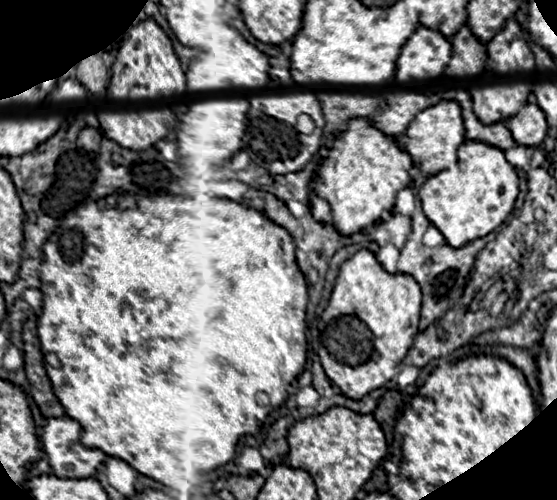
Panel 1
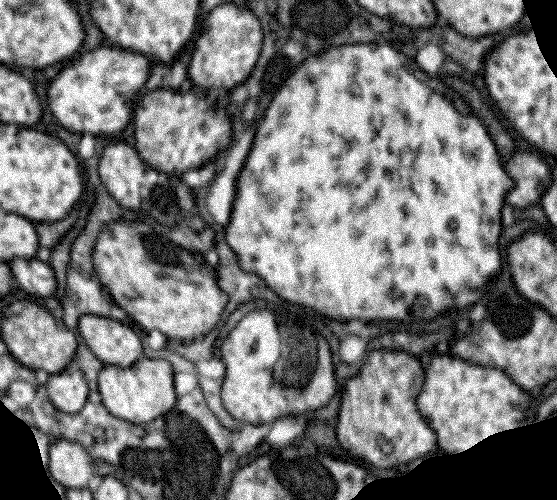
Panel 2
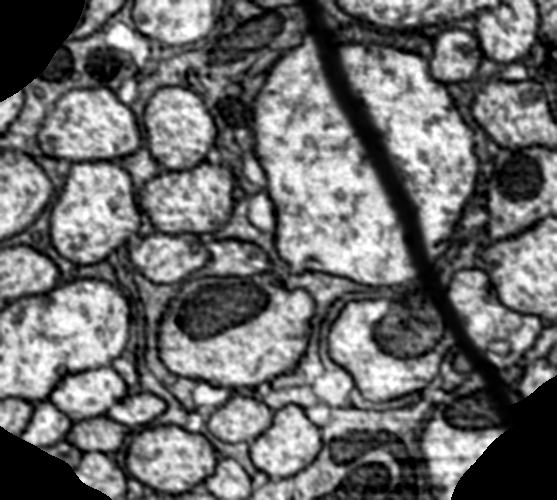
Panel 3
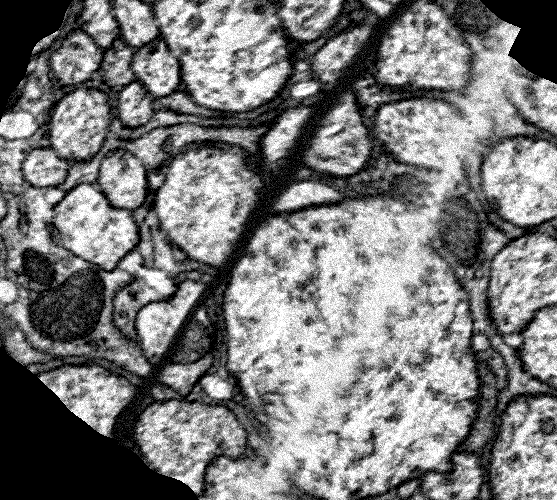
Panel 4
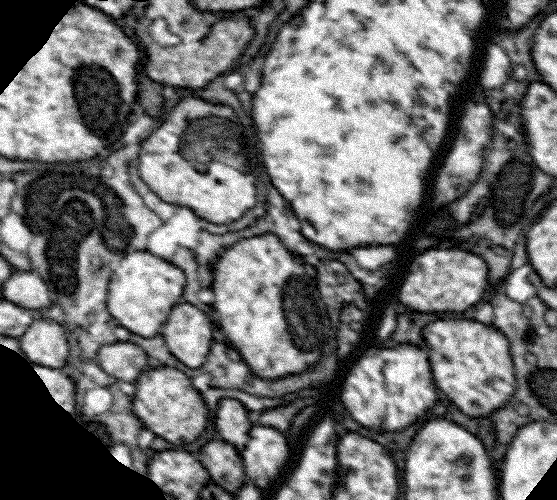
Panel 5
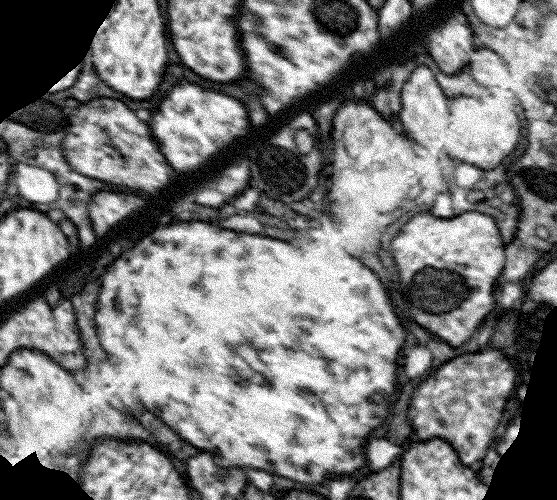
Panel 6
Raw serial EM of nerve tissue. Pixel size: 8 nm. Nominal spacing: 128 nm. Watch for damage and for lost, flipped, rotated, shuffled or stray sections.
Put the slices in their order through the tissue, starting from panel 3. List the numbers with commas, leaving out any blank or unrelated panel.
3, 5, 2, 4, 6, 1

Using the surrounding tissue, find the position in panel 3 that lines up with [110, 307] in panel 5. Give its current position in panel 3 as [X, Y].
[288, 480]

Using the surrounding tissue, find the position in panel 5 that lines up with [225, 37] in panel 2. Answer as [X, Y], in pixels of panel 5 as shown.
[450, 283]

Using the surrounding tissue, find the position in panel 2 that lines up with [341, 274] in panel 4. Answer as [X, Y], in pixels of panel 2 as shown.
[314, 182]

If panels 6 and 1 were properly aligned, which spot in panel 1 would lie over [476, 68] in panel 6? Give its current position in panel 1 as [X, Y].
[515, 117]

